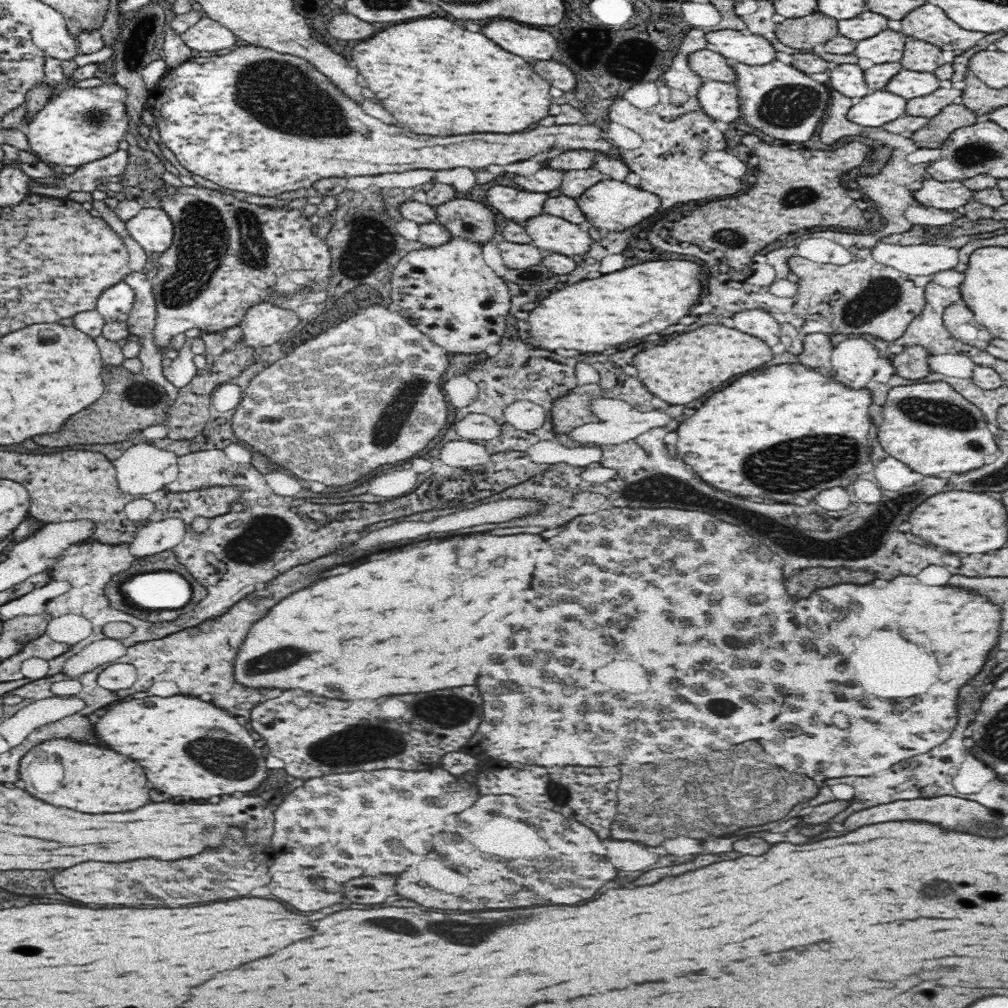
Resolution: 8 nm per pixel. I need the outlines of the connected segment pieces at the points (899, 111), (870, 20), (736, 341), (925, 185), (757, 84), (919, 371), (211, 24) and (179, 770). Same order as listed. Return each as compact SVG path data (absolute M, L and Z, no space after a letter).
M874 91L852 105L847 117L863 128L882 127L883 124L905 114L907 99L890 91Z
M864 11L862 14L837 22L839 34L856 42L888 29L888 19L881 14Z
M706 324L692 332L678 334L662 346L640 350L632 364L638 370L638 378L652 394L668 404L688 404L704 392L720 388L736 374L760 368L774 355L772 348L761 338L722 324Z
M922 178L922 186L913 192L914 198L927 207L956 212L957 208L968 204L973 198L970 190L962 181L938 181Z
M727 59L736 73L735 86L741 118L765 138L778 138L786 142L806 142L816 130L822 115L829 106L831 87L814 81L808 74L790 63L774 59L768 64L752 66Z
M908 346L899 353L888 355L894 365L895 374L910 381L921 382L931 371L928 350L922 346Z
M202 16L180 37L191 50L206 50L206 52L214 52L222 48L232 50L240 43L233 31L208 16Z
M184 694L170 698L146 696L140 700L122 702L112 710L108 710L96 722L96 734L100 742L106 742L106 746L114 746L114 750L122 750L122 754L130 754L130 758L138 758L138 762L146 766L150 788L168 792L172 796L198 800L198 798L234 794L234 792L251 794L252 790L256 790L268 778L266 767L268 750L265 744L252 730L240 724L235 715L210 702L202 702L196 696L184 696Z

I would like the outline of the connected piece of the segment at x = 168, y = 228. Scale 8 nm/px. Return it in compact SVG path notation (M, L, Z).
M161 207L141 208L125 222L127 233L145 251L164 252L174 238L174 225Z

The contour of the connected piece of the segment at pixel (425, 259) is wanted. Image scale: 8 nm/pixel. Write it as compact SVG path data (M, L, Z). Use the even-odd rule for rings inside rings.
M454 236L440 246L424 246L420 250L411 250L400 259L400 262L393 268L391 276L388 279L391 282L392 302L400 306L400 309L408 314L407 318L414 321L414 326L428 335L429 338L432 339L437 346L440 346L447 354L464 353L464 355L476 355L476 353L482 353L491 344L500 344L500 339L506 334L506 319L510 310L510 294L508 293L505 279L496 275L490 266L486 266L486 262L484 262L484 258L482 258L483 245L484 244L482 243L474 242L472 239Z

